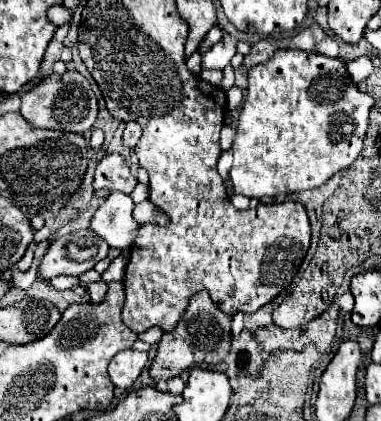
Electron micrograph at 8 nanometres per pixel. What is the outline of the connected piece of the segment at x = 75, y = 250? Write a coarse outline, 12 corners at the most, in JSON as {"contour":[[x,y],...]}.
{"contour":[[93,230],[57,238],[39,276],[81,276],[107,256]]}

